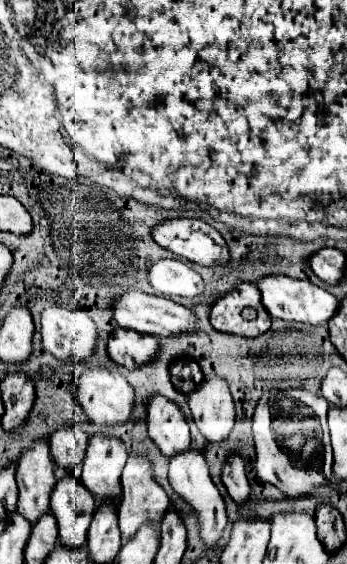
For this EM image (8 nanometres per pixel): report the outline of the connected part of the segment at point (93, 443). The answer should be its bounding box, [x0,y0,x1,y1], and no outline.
[82,436,128,496]

